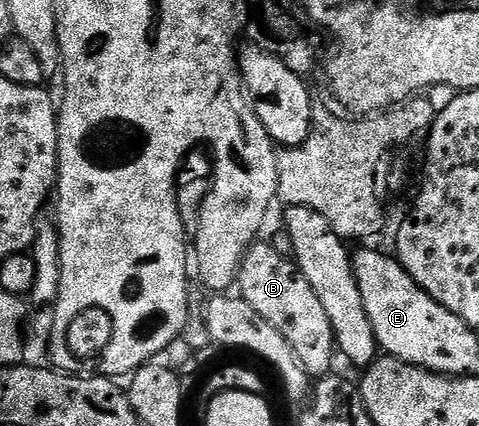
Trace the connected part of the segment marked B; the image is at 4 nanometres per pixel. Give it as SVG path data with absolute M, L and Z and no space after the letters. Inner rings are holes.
M257 242L244 255L238 273L238 295L290 342L290 350L294 350L309 377L323 378L333 371L332 359L337 359L338 349L330 317L299 268L291 259L278 254L271 243Z

